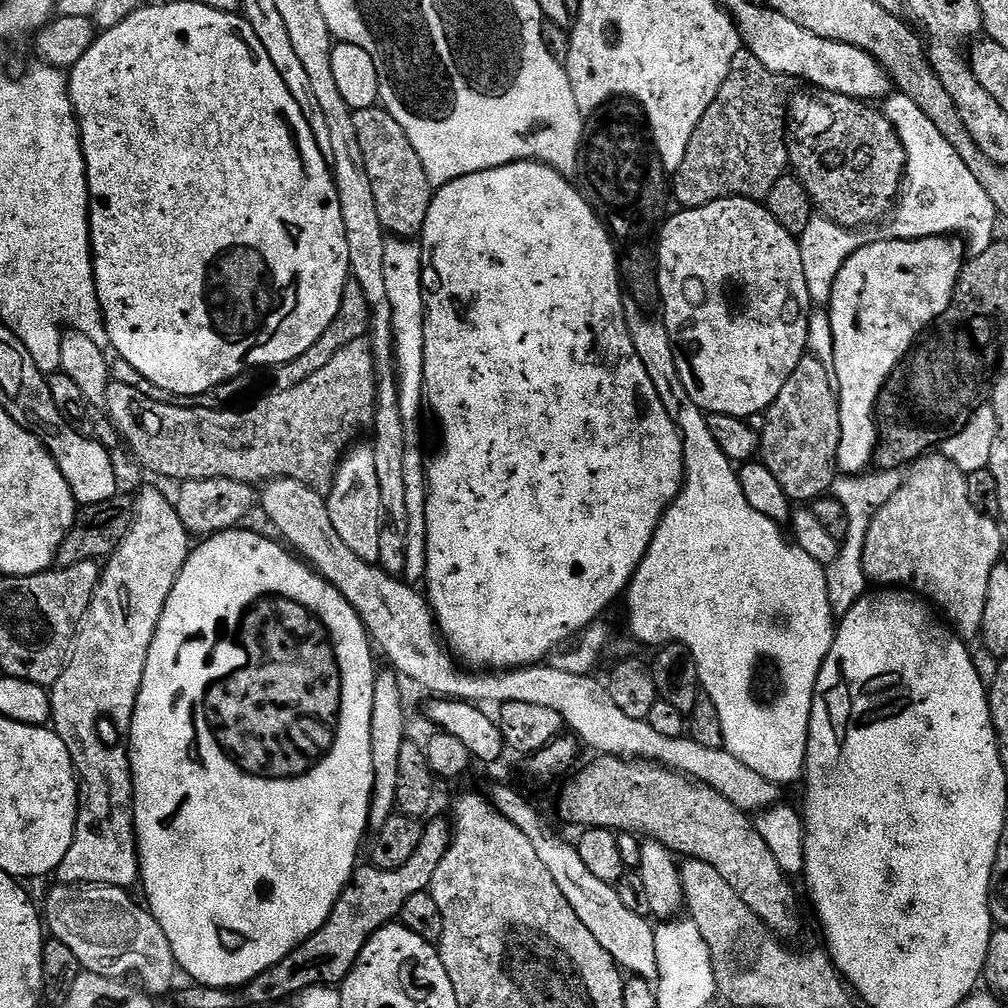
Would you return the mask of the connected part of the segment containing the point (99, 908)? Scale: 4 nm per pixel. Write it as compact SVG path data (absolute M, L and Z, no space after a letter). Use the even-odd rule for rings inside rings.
M61 883L55 887L49 890L44 908L42 904L42 916L51 939L66 942L83 971L117 978L137 976L132 978L152 996L171 988L178 965L169 939L143 903L135 904L122 888Z

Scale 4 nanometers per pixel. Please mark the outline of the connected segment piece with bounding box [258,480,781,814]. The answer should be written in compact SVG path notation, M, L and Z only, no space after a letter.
M269 480L267 483L263 485L262 491L259 493L258 496L258 504L259 507L264 507L264 512L266 515L268 515L268 520L270 523L273 524L274 527L277 528L278 531L281 532L279 535L283 537L285 541L311 567L315 568L317 572L319 572L320 577L322 577L323 580L327 582L330 586L334 586L334 590L338 590L338 594L342 594L342 598L346 598L346 602L350 602L350 606L354 606L354 610L358 614L358 618L361 620L361 622L364 623L364 629L367 630L369 637L375 645L377 649L380 648L382 651L384 651L384 656L386 659L389 660L387 662L405 681L413 680L414 683L417 684L420 688L425 688L433 697L436 698L443 698L446 700L461 700L461 701L467 701L469 704L474 704L477 706L488 706L486 704L492 703L493 706L499 706L502 704L509 704L510 702L526 702L526 706L546 706L546 710L554 710L561 716L561 718L564 719L564 726L565 729L571 735L575 736L577 740L580 741L581 745L585 749L593 748L594 751L596 751L596 754L599 754L600 756L618 756L621 758L627 758L629 760L647 760L653 764L662 764L665 768L672 769L673 772L678 772L682 776L688 777L689 780L697 783L697 784L704 784L707 788L713 788L718 792L718 794L722 794L722 798L728 798L730 802L734 802L734 806L738 806L740 808L740 811L746 812L749 814L759 814L764 811L766 808L771 808L773 804L777 803L781 799L780 792L775 783L771 780L767 780L766 778L762 778L762 774L758 774L758 770L750 770L750 766L745 761L739 760L738 758L734 758L734 754L730 754L725 750L724 748L711 748L710 746L698 746L698 742L694 742L691 740L691 738L662 738L662 734L658 734L654 731L652 727L648 724L647 720L644 721L638 721L637 719L629 718L623 711L618 710L617 703L613 701L610 694L608 693L607 687L603 683L600 684L598 681L596 681L597 677L595 675L590 676L579 676L578 674L565 674L562 670L554 670L549 666L547 663L541 662L533 667L530 668L510 668L507 670L464 670L468 672L460 672L461 665L457 663L457 661L454 659L451 652L448 651L442 637L440 634L440 629L436 626L436 617L432 614L432 606L428 603L427 599L423 595L420 596L418 593L415 592L413 585L411 583L405 582L403 579L394 577L390 575L390 573L385 572L383 568L374 565L374 564L367 564L366 562L362 562L362 558L358 558L358 554L354 554L354 550L350 550L350 546L346 546L346 542L342 542L342 538L338 538L338 530L334 530L334 522L330 522L330 510L328 509L328 501L325 499L321 493L316 492L313 490L310 486L306 486L302 482L298 482L297 480Z

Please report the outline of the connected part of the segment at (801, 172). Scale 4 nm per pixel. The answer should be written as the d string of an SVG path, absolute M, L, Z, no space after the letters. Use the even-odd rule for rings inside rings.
M808 90L791 97L788 106L788 162L791 171L806 186L817 213L824 220L833 220L845 230L860 230L876 224L888 211L893 211L906 179L906 150L883 111L863 100L823 90Z

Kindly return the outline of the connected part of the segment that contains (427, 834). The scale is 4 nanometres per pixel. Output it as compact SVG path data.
M429 819L424 824L422 842L418 846L414 858L410 858L410 862L406 862L406 866L402 866L398 870L382 870L371 866L357 867L348 887L338 898L328 921L309 940L301 942L289 956L282 958L282 962L278 962L270 970L258 974L258 978L254 978L249 984L244 985L242 995L244 995L245 1002L248 1004L276 1004L279 1000L290 999L289 1001L291 1001L293 998L299 997L300 993L308 991L309 988L343 985L344 979L356 967L358 958L362 954L366 942L370 942L372 935L378 930L382 930L387 924L393 923L399 917L402 906L406 906L406 901L413 894L427 892L431 889L434 870L438 870L438 862L442 862L442 858L446 858L446 850L451 846L454 835L449 821L447 824L444 820L431 820Z

